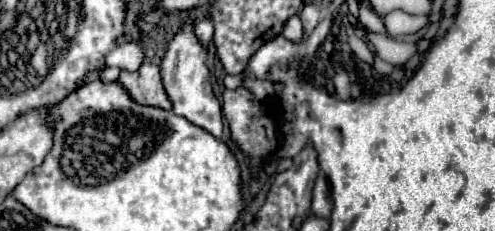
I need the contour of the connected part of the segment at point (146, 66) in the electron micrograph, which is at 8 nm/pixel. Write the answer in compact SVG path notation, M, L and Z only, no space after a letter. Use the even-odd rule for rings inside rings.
M144 61L136 73L124 73L122 71L118 81L128 91L132 101L136 101L138 105L160 107L166 111L172 109L172 103L168 101L168 95L164 93L164 87L162 87L160 69L154 63Z

